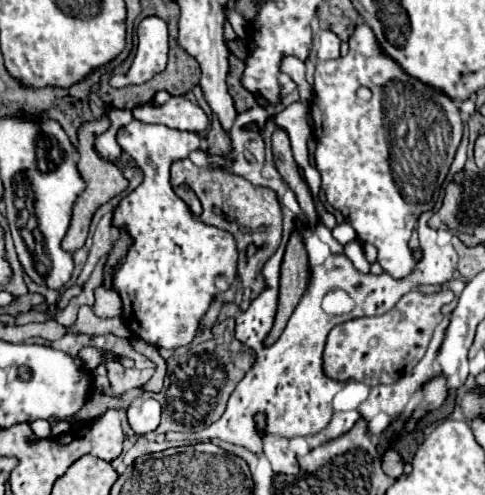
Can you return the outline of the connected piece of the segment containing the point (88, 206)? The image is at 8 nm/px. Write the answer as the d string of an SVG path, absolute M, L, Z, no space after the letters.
M107 109L101 119L95 119L95 121L91 121L91 123L83 123L83 125L79 127L79 131L77 131L77 141L79 141L79 145L77 145L77 151L79 151L77 167L79 167L81 177L83 177L85 183L87 183L87 189L85 189L85 191L79 195L79 199L75 201L71 225L69 225L69 231L67 231L67 235L65 235L65 239L63 239L63 243L61 243L61 247L63 247L65 251L77 251L77 249L85 243L93 213L95 213L103 203L107 203L107 201L111 201L115 195L123 193L123 191L127 189L127 185L129 185L127 179L123 177L123 173L119 171L119 167L115 167L115 165L109 163L109 161L103 161L103 159L93 151L93 139L95 139L95 135L107 131L109 125L111 125L111 121L109 121L109 109Z

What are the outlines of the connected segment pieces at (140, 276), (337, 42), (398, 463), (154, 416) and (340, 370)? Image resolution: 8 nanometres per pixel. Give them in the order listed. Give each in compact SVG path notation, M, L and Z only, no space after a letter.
M133 119L127 127L121 127L117 131L117 143L125 153L129 153L135 159L144 177L141 185L125 199L121 199L119 207L115 209L115 217L113 217L115 225L127 227L129 235L135 239L125 261L115 273L115 289L123 299L125 323L131 329L131 333L155 347L165 347L165 349L185 347L193 341L199 321L207 313L213 297L229 289L237 271L237 247L233 235L223 229L201 223L189 211L189 207L175 195L171 187L171 163L185 159L191 151L199 149L201 141L203 139L197 133L177 131L157 123L141 123L137 119Z
M331 29L319 31L319 49L317 49L317 55L321 59L337 59L339 57L339 47L341 47L341 39Z
M392 448L385 451L381 465L389 477L397 479L403 474L404 463L399 454Z
M143 399L143 401L135 401L127 409L127 419L137 435L145 435L159 427L159 413L161 413L161 405L155 399Z
M441 289L439 293L411 291L399 299L399 303L375 317L357 317L337 325L325 345L325 373L339 381L365 381L369 385L395 383L403 373L411 371L419 359L423 359L433 329L443 319L441 307L453 301L453 291Z

